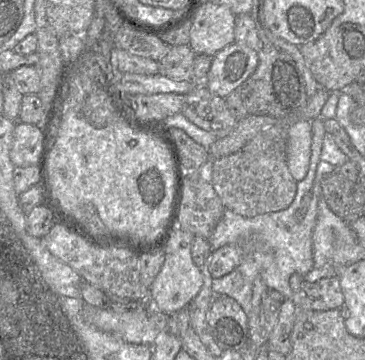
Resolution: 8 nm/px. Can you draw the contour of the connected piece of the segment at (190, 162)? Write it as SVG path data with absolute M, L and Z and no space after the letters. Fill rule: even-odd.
M163 126L163 128L176 142L181 156L184 175L194 173L205 162L210 160L209 150L193 140L184 130L168 126Z

